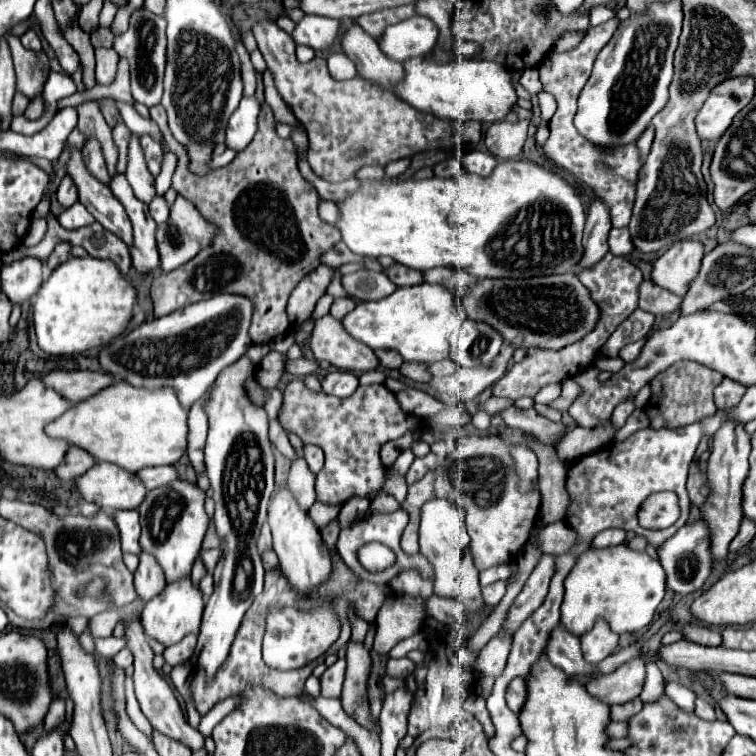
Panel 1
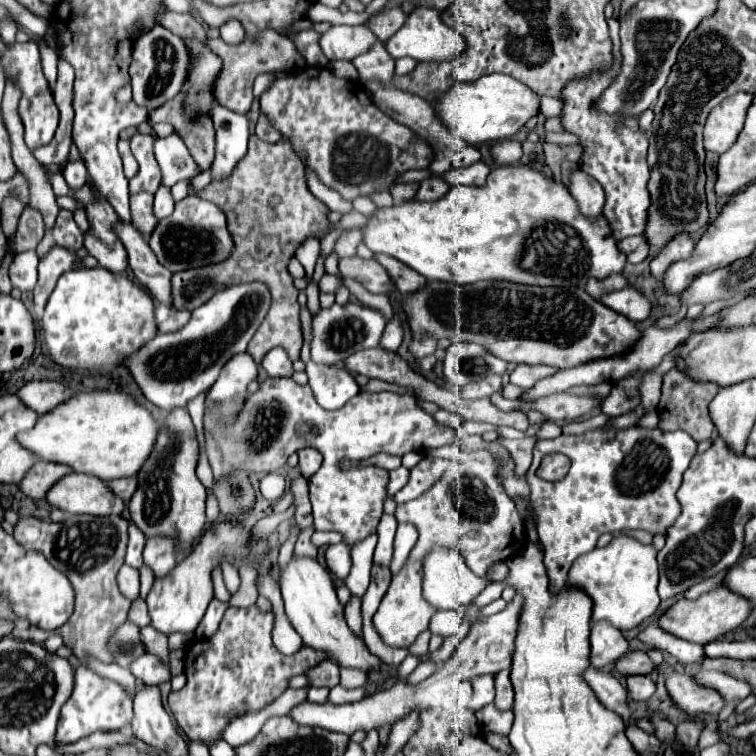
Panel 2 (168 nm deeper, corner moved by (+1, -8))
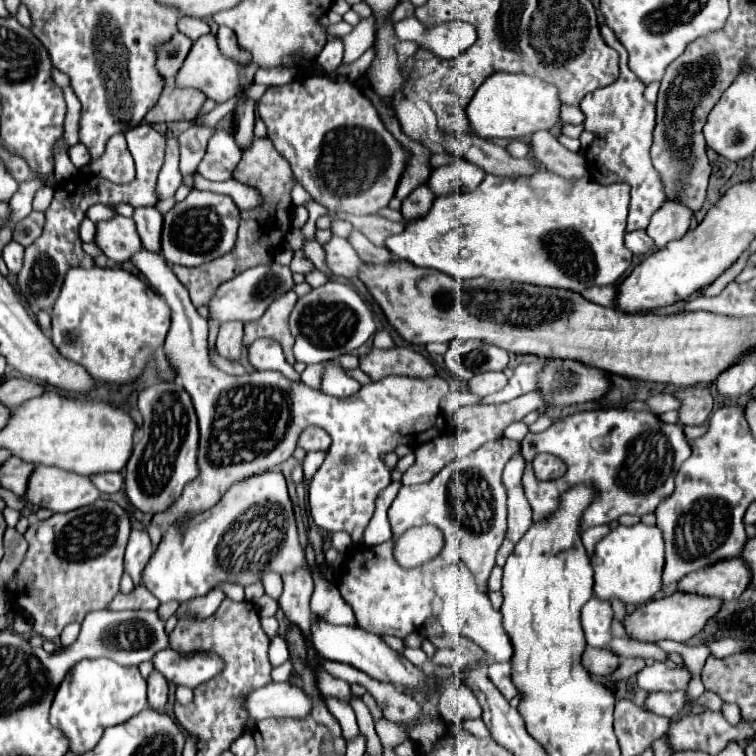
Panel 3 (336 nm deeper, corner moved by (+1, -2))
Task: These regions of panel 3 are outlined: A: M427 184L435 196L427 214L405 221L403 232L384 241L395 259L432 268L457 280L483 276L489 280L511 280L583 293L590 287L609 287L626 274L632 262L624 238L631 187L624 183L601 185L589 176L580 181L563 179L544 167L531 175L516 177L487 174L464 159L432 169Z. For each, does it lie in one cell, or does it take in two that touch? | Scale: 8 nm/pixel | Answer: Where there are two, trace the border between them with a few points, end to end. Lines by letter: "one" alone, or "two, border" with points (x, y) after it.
A: two, border (486, 173), (481, 182), (469, 191), (452, 190), (437, 197)

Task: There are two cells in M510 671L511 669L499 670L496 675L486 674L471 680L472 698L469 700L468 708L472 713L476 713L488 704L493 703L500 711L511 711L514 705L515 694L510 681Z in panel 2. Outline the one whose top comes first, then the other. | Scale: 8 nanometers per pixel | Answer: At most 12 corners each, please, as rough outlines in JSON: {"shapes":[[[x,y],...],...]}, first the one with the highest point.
{"shapes":[[[511,669],[494,675],[494,705],[500,711],[511,711],[514,690]],[[494,675],[471,680],[468,708],[476,713],[495,699]]]}

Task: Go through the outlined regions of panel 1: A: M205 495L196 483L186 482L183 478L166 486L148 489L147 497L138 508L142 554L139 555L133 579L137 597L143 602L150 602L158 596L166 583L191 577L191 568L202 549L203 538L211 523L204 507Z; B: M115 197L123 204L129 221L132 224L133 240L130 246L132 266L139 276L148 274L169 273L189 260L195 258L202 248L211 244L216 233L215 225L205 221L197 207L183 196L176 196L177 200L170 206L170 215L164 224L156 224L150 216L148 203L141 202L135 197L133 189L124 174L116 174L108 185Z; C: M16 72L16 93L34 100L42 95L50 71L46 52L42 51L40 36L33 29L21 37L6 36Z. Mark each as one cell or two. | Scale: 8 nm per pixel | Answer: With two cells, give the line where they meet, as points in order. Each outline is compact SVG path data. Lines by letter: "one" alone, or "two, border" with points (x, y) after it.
A: two, border (142, 552), (145, 551), (155, 560), (161, 568), (166, 582)
B: two, border (158, 224), (155, 230), (155, 240), (161, 271)
C: two, border (20, 37), (19, 40), (25, 47), (41, 51)

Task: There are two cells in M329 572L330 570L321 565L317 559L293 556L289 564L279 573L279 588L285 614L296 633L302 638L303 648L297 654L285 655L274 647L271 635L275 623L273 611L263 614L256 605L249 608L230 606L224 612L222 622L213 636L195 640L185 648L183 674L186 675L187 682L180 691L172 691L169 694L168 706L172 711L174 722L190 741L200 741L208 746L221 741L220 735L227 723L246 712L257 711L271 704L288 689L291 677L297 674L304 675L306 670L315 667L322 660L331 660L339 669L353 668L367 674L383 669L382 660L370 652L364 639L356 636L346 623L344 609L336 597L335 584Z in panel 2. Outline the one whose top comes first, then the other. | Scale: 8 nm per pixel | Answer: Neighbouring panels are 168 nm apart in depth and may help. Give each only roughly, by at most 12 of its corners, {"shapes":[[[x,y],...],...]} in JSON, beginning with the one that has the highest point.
{"shapes":[[[293,556],[280,571],[285,614],[303,645],[339,669],[382,660],[356,636],[330,570]],[[230,606],[185,648],[169,694],[190,741],[279,698],[327,660],[272,643],[273,611]]]}

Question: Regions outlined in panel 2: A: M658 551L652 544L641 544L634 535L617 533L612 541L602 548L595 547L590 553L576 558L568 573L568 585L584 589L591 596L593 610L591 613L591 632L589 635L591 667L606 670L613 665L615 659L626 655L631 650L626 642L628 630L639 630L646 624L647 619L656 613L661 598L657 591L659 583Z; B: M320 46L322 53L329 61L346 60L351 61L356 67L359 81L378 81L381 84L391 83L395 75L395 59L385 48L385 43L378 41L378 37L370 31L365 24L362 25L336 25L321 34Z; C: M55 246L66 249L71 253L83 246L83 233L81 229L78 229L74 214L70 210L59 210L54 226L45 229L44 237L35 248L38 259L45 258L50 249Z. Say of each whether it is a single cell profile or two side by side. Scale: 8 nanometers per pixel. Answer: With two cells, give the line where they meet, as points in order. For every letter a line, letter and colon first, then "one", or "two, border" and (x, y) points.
A: two, border (592, 622), (594, 620), (608, 620), (615, 627), (626, 632)
B: two, border (377, 41), (368, 50), (350, 60)
C: one

